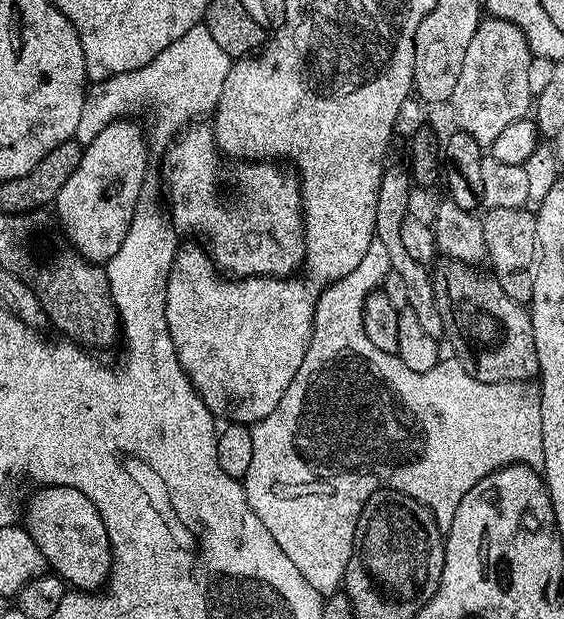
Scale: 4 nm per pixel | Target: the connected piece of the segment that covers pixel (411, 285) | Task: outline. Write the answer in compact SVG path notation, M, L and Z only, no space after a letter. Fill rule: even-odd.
M387 166L382 172L380 181L380 193L376 197L376 225L374 226L375 236L388 245L388 257L391 268L404 277L404 285L408 292L406 306L413 309L416 317L422 322L423 328L433 339L441 340L442 334L446 331L447 320L444 318L444 311L438 308L438 299L434 296L434 283L430 280L427 264L415 261L409 253L404 250L400 228L404 226L407 215L411 214L410 189L412 190L411 174L405 166ZM442 315L443 319L442 320Z

